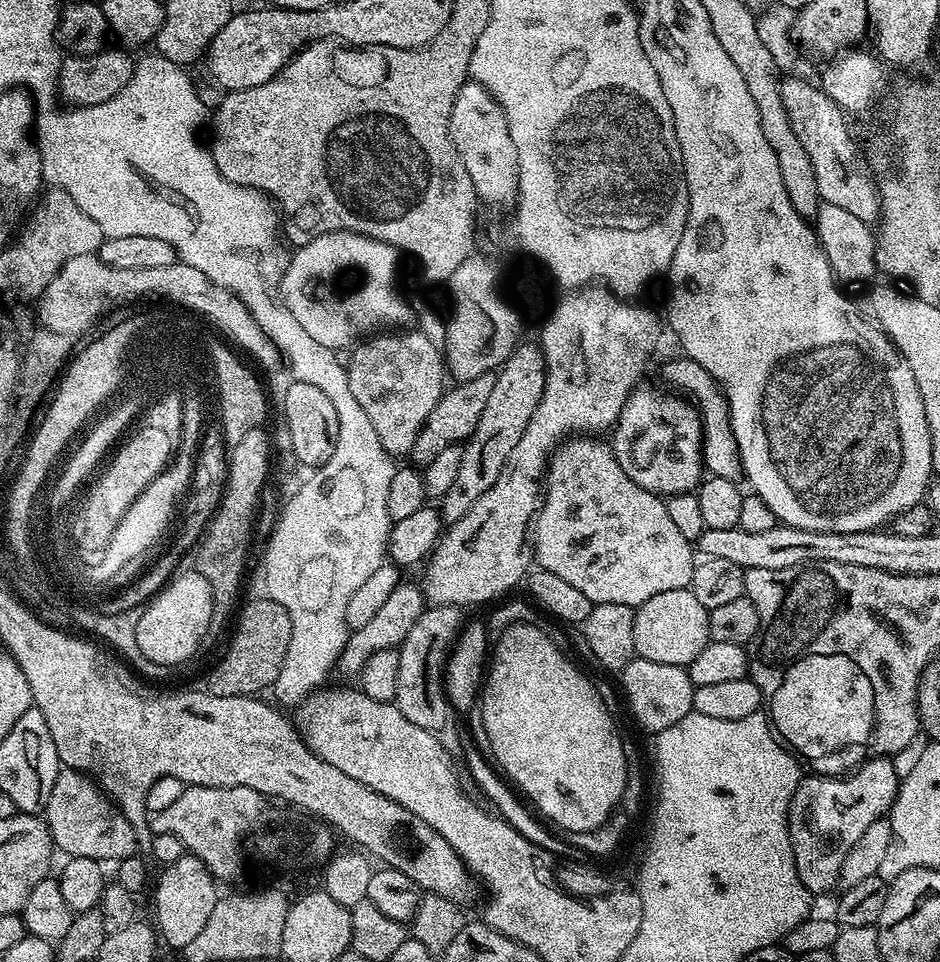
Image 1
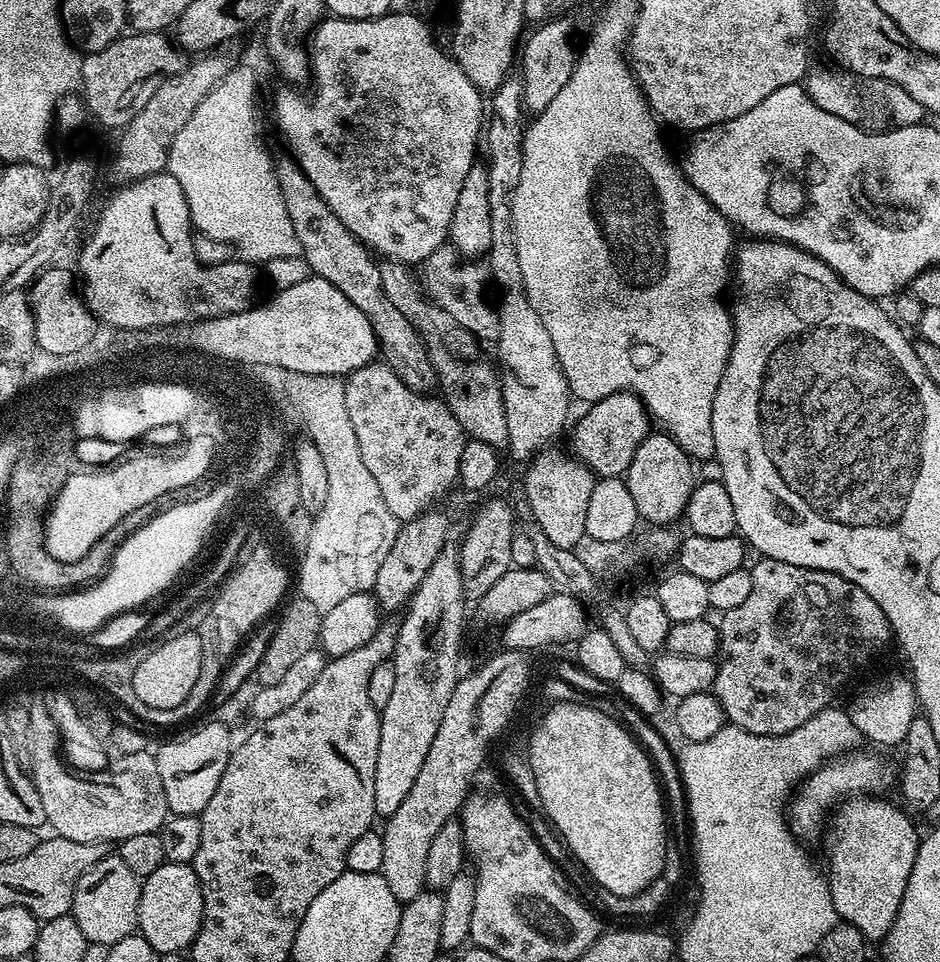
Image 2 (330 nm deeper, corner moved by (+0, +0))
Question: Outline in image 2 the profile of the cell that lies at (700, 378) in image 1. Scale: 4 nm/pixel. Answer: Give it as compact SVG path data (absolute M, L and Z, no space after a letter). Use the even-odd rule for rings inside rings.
M615 392L604 399L591 403L589 408L576 425L572 428L572 448L576 459L583 461L593 475L604 479L606 477L621 477L627 473L630 462L633 461L634 452L651 431L652 422L644 403L632 392Z

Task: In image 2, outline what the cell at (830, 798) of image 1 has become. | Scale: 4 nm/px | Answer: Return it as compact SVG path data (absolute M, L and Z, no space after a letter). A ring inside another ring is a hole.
M872 794L845 799L831 813L827 829L826 879L834 910L843 923L862 930L869 942L883 941L888 935L902 906L906 882L910 882L910 870L914 870L914 858L922 839L907 816L909 813L884 799L888 798L877 798Z

